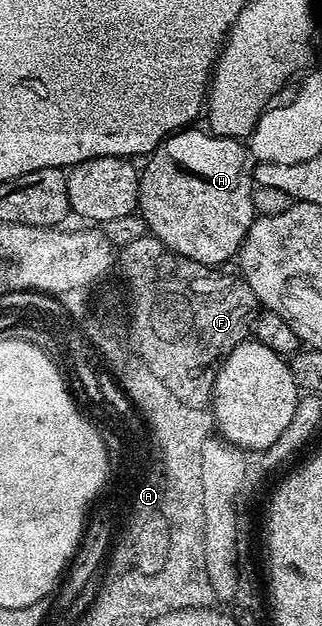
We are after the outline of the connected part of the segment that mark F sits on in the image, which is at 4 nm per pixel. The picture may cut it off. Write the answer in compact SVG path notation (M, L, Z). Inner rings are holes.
M150 234L137 238L137 242L129 242L129 245L124 253L124 267L131 277L132 288L135 288L135 344L139 344L139 352L143 352L147 364L175 388L179 400L187 400L187 404L203 404L203 401L211 404L213 384L203 377L203 371L210 364L218 365L228 352L248 339L249 325L257 312L257 301L253 290L249 290L249 282L245 282L242 275L230 276L223 272L227 270L193 262L193 258L169 250L169 246Z

